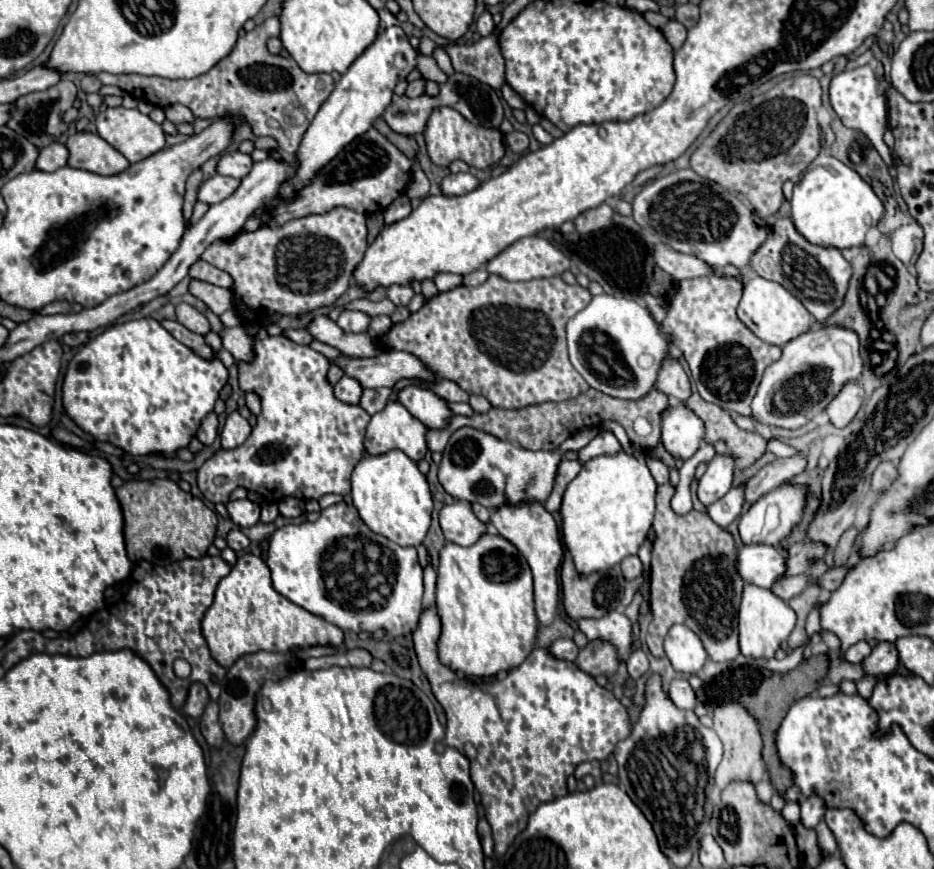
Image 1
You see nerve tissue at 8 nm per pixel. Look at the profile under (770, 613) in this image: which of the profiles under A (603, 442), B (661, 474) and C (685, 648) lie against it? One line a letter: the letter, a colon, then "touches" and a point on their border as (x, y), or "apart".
A: apart
B: apart
C: apart

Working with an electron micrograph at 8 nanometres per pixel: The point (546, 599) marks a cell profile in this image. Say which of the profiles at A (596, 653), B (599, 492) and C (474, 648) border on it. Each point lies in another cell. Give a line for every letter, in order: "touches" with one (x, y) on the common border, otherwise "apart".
A: apart
B: touches (562, 544)
C: touches (529, 568)

